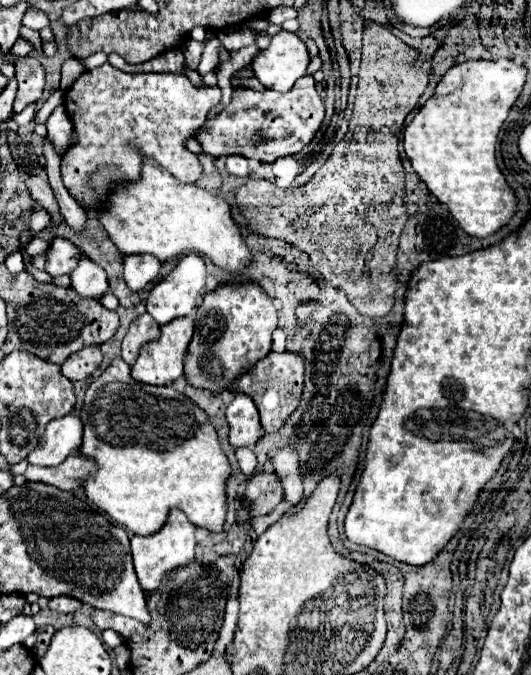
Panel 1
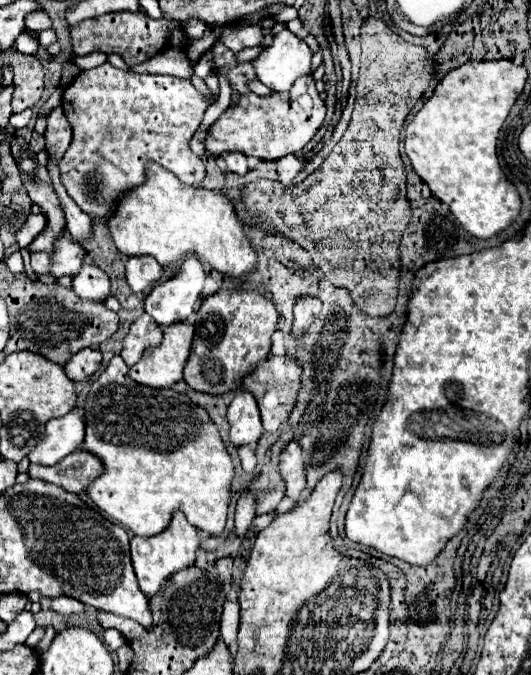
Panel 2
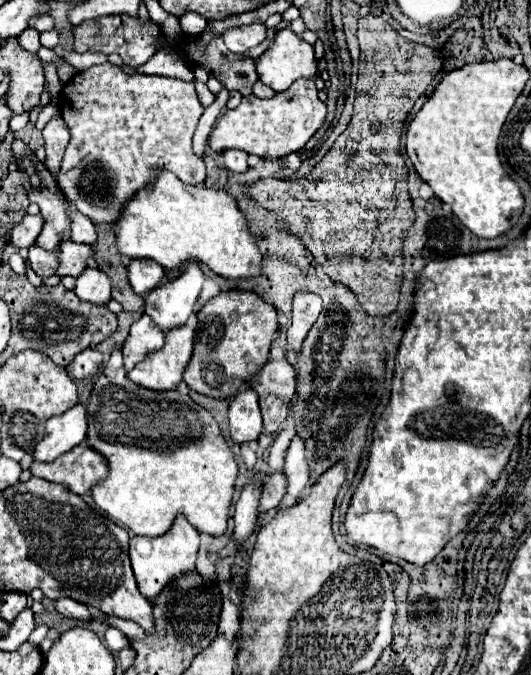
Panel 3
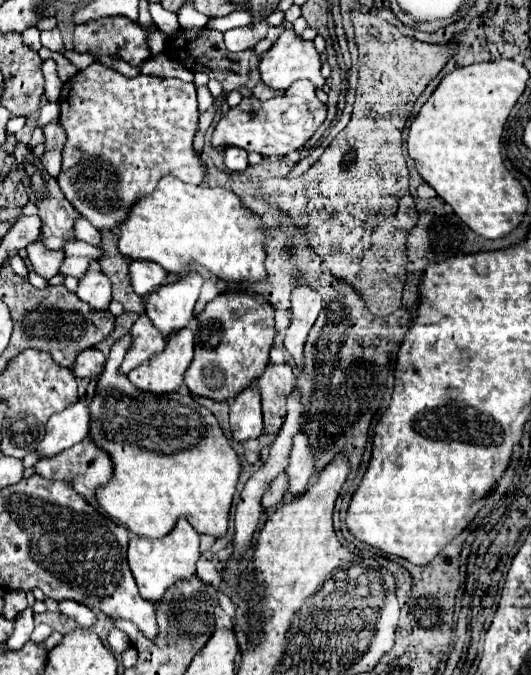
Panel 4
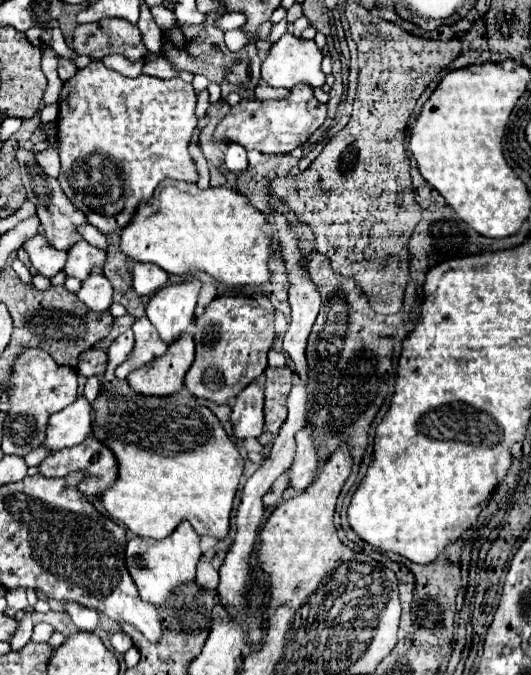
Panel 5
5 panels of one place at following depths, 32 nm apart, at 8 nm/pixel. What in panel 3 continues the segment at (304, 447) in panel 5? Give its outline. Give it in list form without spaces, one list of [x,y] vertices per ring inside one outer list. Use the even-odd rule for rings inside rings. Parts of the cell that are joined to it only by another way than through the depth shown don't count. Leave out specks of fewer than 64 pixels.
[[[296,436],[292,440],[282,472],[288,478],[288,494],[298,498],[304,492],[304,488],[308,486],[308,480],[310,480],[310,464],[308,464],[308,458],[306,458],[304,440],[300,440],[300,436]]]

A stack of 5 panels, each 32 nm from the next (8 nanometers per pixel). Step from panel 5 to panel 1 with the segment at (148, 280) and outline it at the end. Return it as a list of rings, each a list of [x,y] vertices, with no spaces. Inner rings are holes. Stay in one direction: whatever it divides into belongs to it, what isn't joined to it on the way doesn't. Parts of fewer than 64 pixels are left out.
[[[136,254],[126,256],[124,260],[124,280],[134,290],[140,292],[148,288],[160,274],[160,262],[154,256],[148,254]]]

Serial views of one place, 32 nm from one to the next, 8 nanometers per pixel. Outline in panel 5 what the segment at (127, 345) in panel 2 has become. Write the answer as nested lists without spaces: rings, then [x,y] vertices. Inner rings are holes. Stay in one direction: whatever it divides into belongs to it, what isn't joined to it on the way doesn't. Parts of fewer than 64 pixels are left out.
[[[138,318],[134,322],[132,330],[134,330],[136,344],[134,344],[134,350],[132,350],[130,358],[116,368],[116,376],[118,378],[126,378],[134,368],[150,364],[152,360],[156,360],[156,356],[162,356],[166,352],[166,348],[168,348],[160,340],[156,328],[150,324],[148,318]]]

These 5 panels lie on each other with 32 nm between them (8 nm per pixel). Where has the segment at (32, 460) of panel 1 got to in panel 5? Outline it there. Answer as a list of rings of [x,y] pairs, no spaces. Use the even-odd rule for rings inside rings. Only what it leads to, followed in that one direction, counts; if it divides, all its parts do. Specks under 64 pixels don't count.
[[[86,396],[56,412],[48,420],[48,434],[44,446],[52,452],[80,444],[92,432],[92,406]]]

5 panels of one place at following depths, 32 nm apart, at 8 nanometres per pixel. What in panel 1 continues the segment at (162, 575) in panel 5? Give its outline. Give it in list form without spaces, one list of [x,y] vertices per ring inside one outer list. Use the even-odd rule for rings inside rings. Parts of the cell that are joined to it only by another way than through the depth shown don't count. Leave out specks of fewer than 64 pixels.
[[[172,510],[168,516],[168,522],[164,528],[152,536],[132,536],[132,558],[134,558],[134,568],[138,574],[138,582],[146,594],[152,594],[158,590],[162,578],[168,572],[174,572],[176,568],[182,568],[184,564],[190,564],[194,560],[194,548],[196,548],[196,538],[194,538],[196,526],[188,522],[184,512]]]

